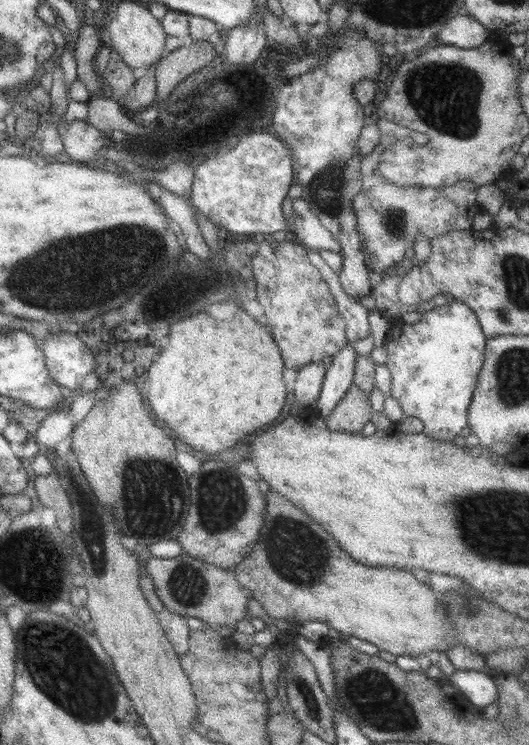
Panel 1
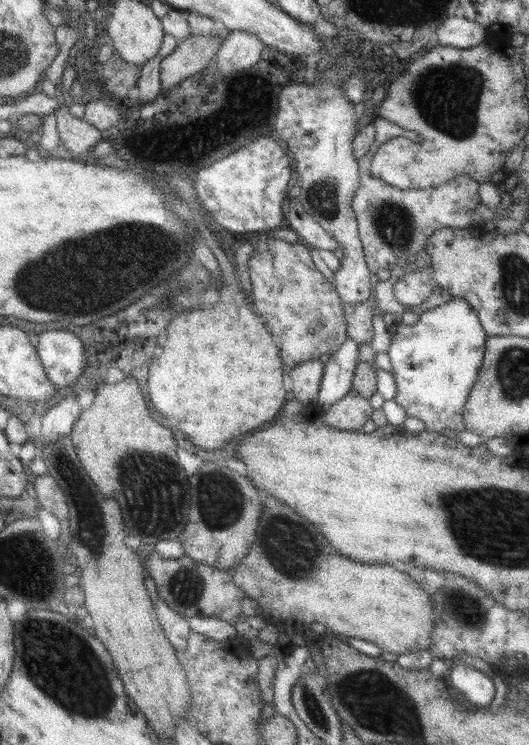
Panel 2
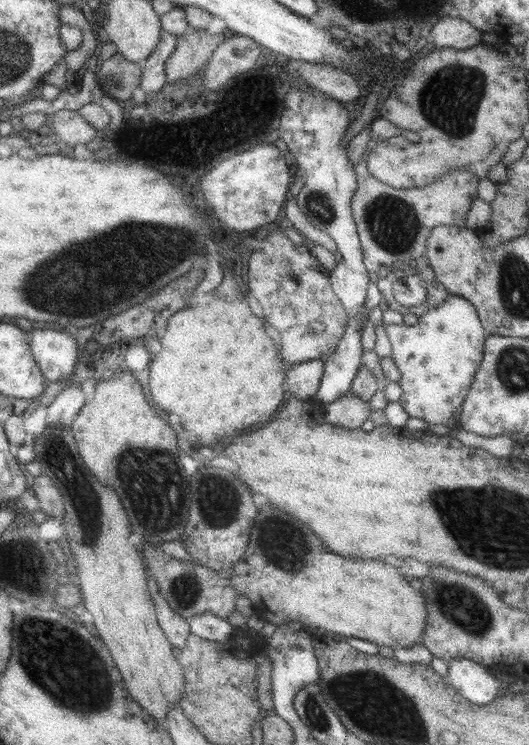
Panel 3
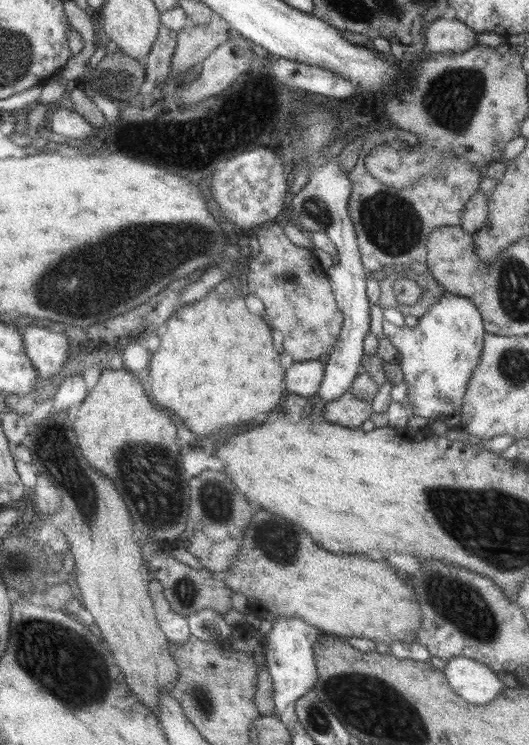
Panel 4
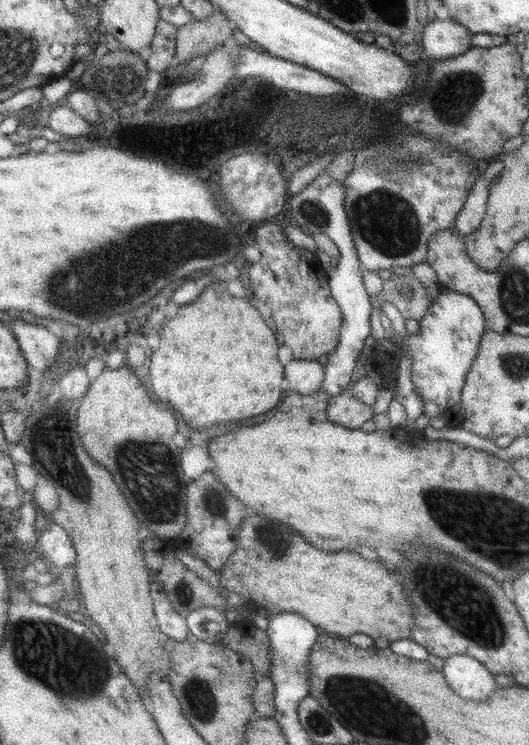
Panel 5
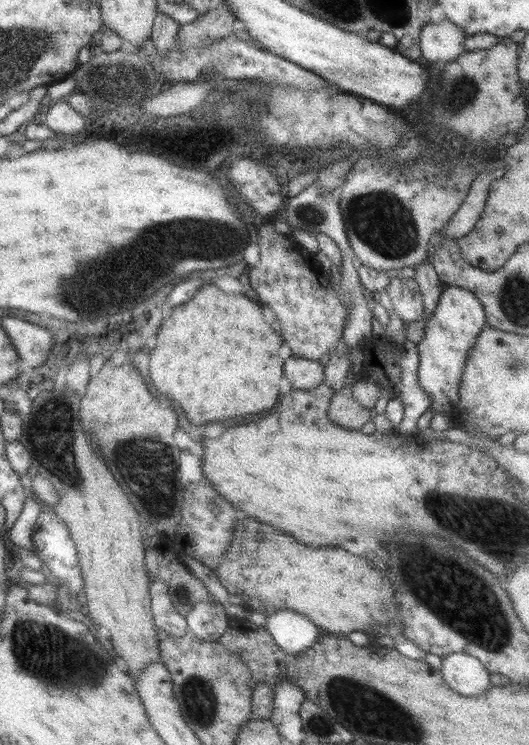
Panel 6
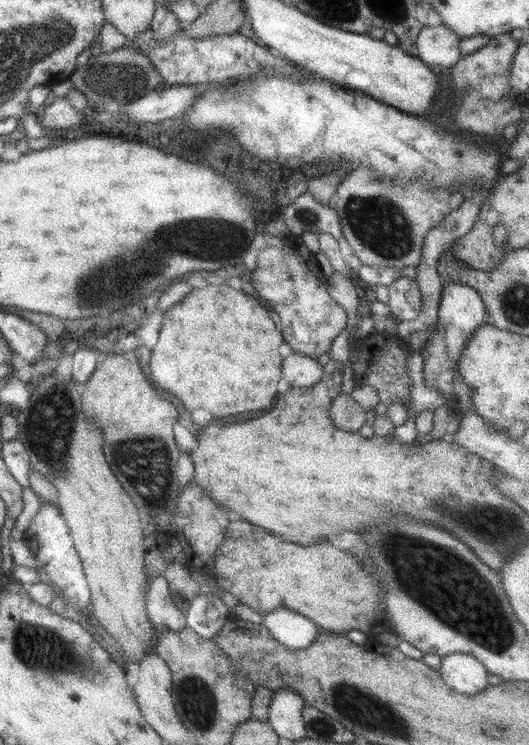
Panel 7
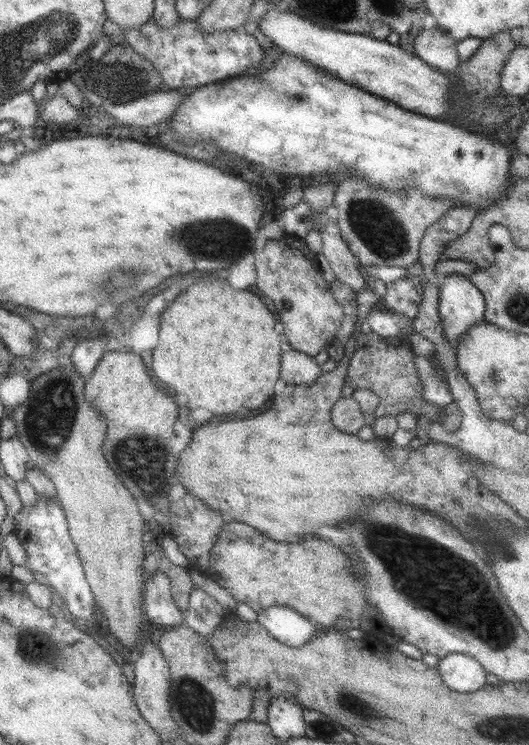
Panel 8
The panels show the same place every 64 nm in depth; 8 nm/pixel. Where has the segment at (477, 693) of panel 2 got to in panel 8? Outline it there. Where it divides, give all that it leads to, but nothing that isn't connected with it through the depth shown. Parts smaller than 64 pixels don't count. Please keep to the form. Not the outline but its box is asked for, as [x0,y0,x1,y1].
[436,654,486,693]

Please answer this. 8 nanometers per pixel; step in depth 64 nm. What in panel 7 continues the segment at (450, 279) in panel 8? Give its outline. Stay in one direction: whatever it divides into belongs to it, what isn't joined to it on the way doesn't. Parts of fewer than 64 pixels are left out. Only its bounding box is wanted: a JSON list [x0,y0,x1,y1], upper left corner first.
[420,282,485,404]

